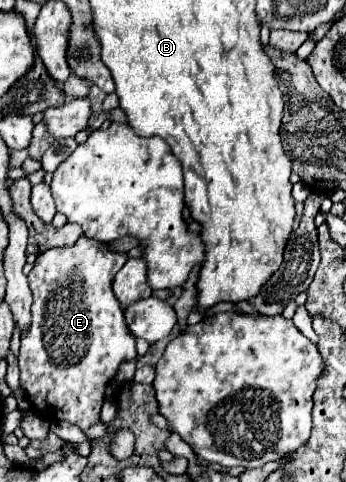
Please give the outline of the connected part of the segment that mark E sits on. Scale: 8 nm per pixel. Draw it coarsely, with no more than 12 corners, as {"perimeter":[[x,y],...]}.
{"perimeter":[[80,236],[28,274],[20,388],[82,432],[138,358],[112,280]]}

